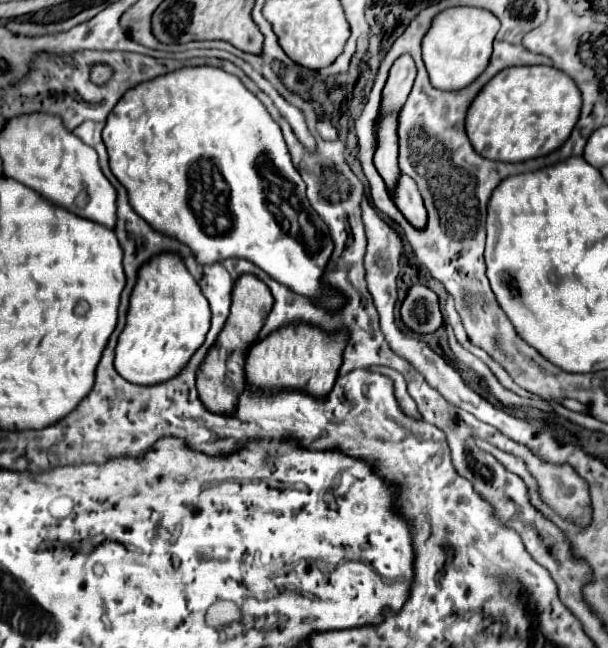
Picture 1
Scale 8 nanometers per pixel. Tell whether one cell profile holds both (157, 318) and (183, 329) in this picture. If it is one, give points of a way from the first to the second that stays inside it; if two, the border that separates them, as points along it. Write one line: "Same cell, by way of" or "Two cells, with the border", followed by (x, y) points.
Same cell, by way of (173, 322)

